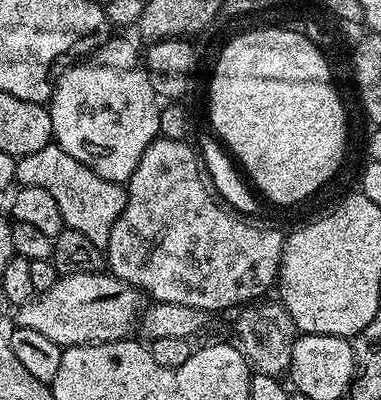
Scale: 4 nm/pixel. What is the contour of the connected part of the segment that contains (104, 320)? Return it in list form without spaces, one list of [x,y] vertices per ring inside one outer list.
[[[90,271],[56,278],[52,287],[38,292],[34,299],[18,304],[18,326],[37,329],[59,347],[80,347],[86,343],[116,343],[136,330],[145,299],[133,285],[110,273]]]

